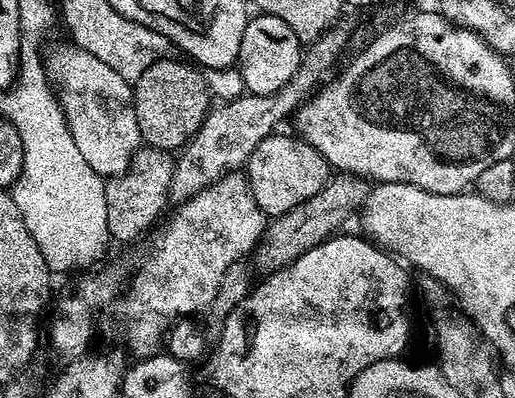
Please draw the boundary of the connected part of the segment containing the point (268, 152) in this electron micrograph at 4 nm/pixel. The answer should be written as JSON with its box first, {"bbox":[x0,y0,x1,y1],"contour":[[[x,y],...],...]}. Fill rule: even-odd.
{"bbox":[245,133,329,217],"contour":[[[274,133],[265,137],[245,164],[253,201],[257,201],[267,217],[288,213],[289,209],[301,205],[301,201],[309,201],[309,197],[321,193],[329,178],[329,164],[321,157],[321,153],[317,153],[317,149],[313,149],[313,145],[301,137],[291,135]]]}

